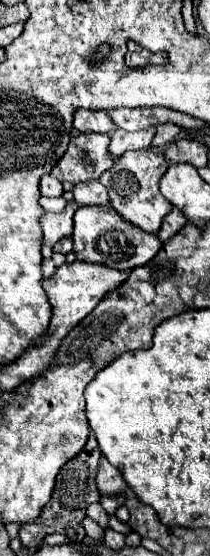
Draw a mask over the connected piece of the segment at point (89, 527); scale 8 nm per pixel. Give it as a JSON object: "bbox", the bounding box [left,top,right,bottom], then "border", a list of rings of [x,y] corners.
{"bbox":[82,518,104,540],"border":[[[86,518],[82,526],[84,526],[84,530],[86,530],[86,534],[88,534],[90,538],[94,538],[94,540],[102,540],[102,538],[104,538],[104,530],[102,530],[100,524],[96,524],[94,520]]]}

